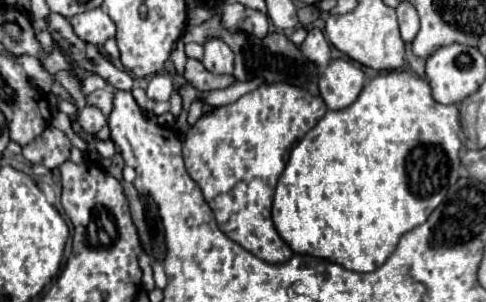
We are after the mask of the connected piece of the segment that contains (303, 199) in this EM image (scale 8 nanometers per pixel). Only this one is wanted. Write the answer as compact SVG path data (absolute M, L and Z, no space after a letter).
M390 71L384 75L378 75L374 79L370 79L362 93L358 95L358 99L340 111L326 111L324 119L320 119L316 123L316 127L312 127L304 139L292 149L288 165L284 169L284 173L278 179L276 185L276 193L274 193L274 205L272 205L272 221L276 231L280 233L280 237L290 245L290 249L294 253L300 255L310 255L310 257L320 257L320 259L328 259L332 263L338 263L350 271L356 273L370 273L376 271L378 267L382 267L386 263L386 259L392 255L392 251L396 249L398 239L408 233L410 229L422 225L428 215L444 201L448 189L458 181L458 169L460 169L460 113L456 105L442 105L436 103L432 99L430 87L426 79L416 77L410 71Z

